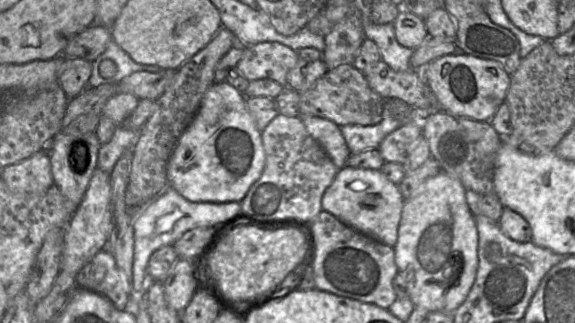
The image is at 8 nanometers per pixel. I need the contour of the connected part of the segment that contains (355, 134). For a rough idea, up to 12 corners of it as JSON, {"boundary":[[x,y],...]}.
{"boundary":[[384,101],[382,120],[343,125],[351,154],[378,149],[400,127]]}

